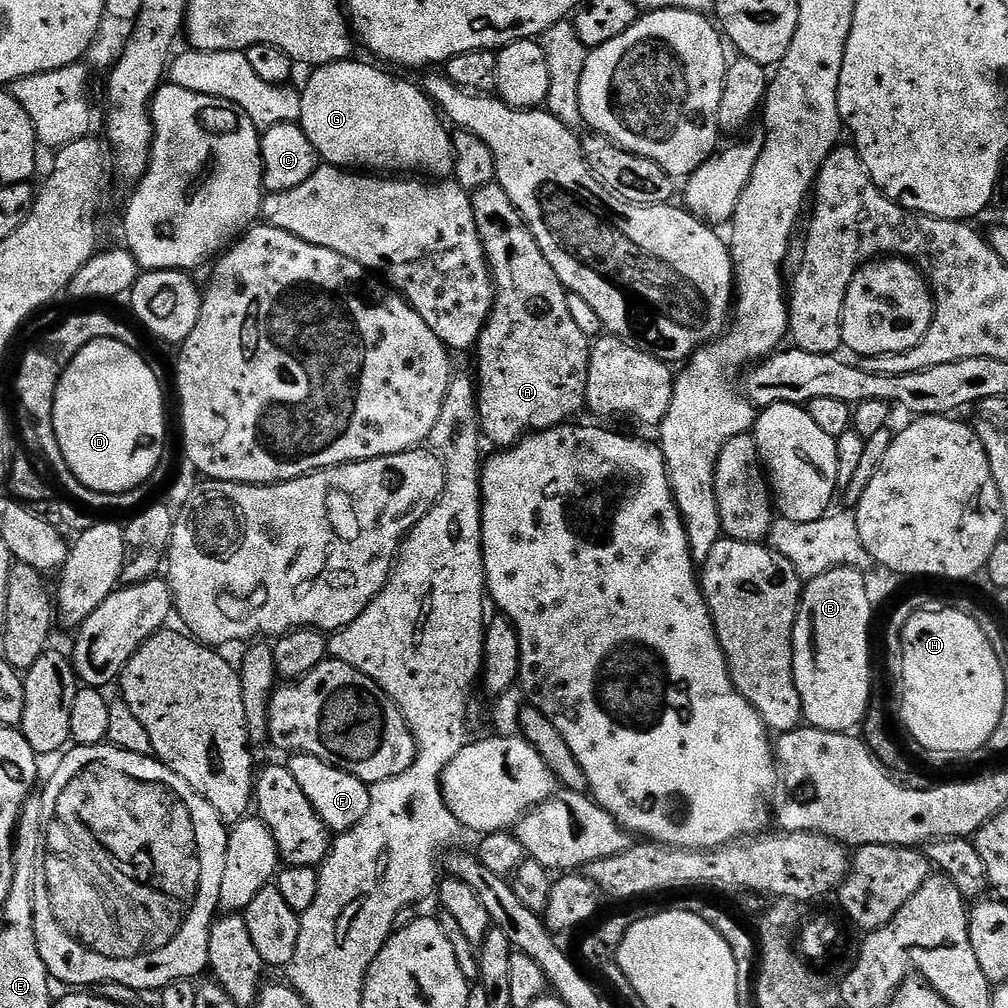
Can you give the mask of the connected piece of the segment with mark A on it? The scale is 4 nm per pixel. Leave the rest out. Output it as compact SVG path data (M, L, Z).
M498 183L487 184L481 188L475 189L471 193L472 209L474 210L474 222L478 226L478 234L480 241L484 247L484 253L488 259L488 269L492 272L492 283L496 285L496 300L492 303L492 313L488 316L488 320L484 323L484 329L480 335L480 339L476 341L474 355L476 355L476 372L480 375L480 384L478 380L478 395L475 397L475 407L480 410L480 431L483 439L488 440L492 444L497 444L497 449L503 450L517 444L519 440L534 432L544 432L547 428L558 428L562 424L569 423L580 411L585 411L586 401L588 399L588 359L592 353L590 347L590 338L586 334L582 334L582 330L578 330L578 325L574 322L574 317L570 314L570 306L568 305L568 289L564 287L564 283L558 278L558 274L554 274L554 266L550 266L550 262L546 262L546 254L542 254L542 250L538 246L538 242L534 238L534 234L528 228L528 224L522 218L522 214L514 206L514 202L510 202L510 194L506 194L506 190L502 190L502 186Z

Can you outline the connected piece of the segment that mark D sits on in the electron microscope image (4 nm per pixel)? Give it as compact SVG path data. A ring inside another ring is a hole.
M113 340L90 342L82 354L67 361L54 398L52 425L62 458L66 458L70 470L82 486L103 492L106 496L117 496L144 487L165 459L164 439L168 436L168 420L164 417L164 388L155 370L136 350L131 344Z

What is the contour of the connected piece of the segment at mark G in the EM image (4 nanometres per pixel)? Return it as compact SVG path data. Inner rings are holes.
M355 59L341 64L322 64L300 92L300 128L313 143L325 165L345 170L367 170L372 174L419 174L424 178L448 178L454 173L453 133L444 129L445 121L435 104L408 80L383 72L375 63L356 64Z

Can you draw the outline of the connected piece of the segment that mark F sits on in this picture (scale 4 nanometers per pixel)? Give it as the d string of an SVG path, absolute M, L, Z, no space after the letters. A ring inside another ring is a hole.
M305 752L289 755L286 767L290 774L294 774L294 782L302 786L302 794L310 798L310 806L318 810L318 818L322 818L329 832L333 834L350 832L354 826L358 826L358 822L362 822L362 818L368 816L372 789L354 774L344 772L338 766L330 766L322 762L322 758L314 758Z

